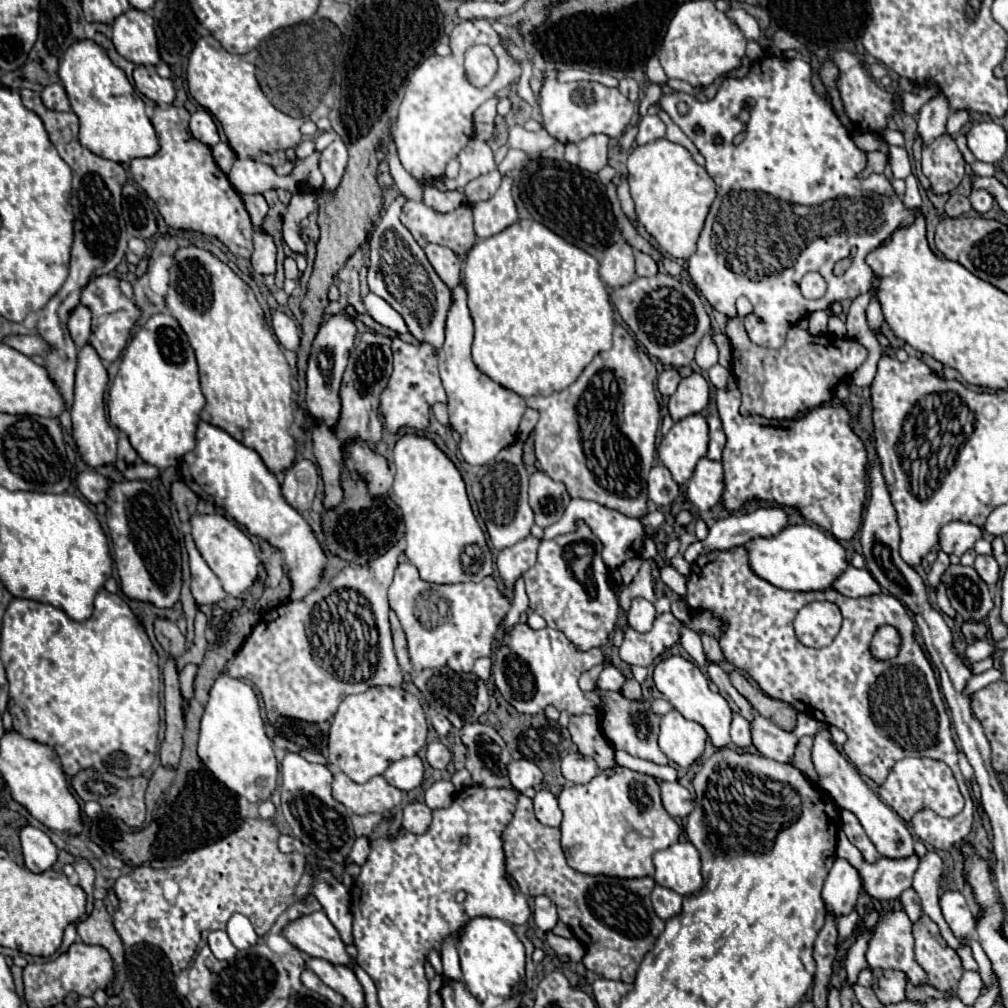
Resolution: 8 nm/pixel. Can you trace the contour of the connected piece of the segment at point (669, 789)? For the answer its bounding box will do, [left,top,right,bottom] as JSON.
[661,782,693,820]

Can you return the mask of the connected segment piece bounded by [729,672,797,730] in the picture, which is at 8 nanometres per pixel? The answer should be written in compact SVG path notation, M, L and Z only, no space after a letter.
M731 672L731 682L737 688L737 692L741 696L745 696L751 706L765 718L769 718L771 722L775 722L779 728L789 730L795 726L795 718L797 718L797 710L793 706L789 706L783 700L775 700L771 696L767 696L765 692L761 692L759 688L755 688L741 672Z

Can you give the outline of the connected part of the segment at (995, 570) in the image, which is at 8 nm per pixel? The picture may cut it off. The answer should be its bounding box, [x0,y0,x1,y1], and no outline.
[975,556,999,584]

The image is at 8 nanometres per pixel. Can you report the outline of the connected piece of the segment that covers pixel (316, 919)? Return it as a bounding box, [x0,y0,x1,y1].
[283,910,349,966]

